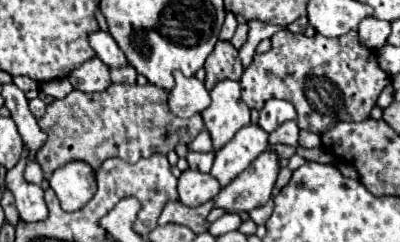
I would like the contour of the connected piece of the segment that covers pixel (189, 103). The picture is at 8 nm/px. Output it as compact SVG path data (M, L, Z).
M174 72L176 86L170 90L170 110L180 118L200 114L210 106L210 92L198 78L186 78L182 72Z

